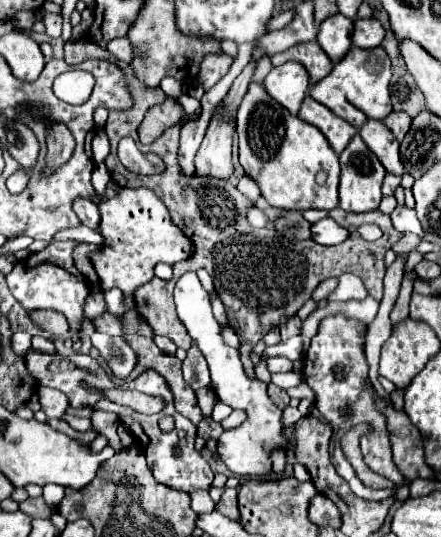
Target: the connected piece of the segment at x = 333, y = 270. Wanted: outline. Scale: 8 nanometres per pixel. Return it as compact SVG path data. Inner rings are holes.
M120 62L119 67L126 75L127 89L131 95L135 95L135 107L131 111L109 111L109 119L105 125L105 131L109 133L111 141L111 153L105 159L105 165L111 173L111 179L119 187L147 187L163 199L163 203L171 211L173 223L195 243L195 255L191 261L181 261L173 265L173 277L165 282L163 279L151 279L143 287L135 291L135 305L137 313L151 325L155 335L169 337L177 347L189 349L189 335L187 329L180 321L173 299L175 283L184 272L197 271L200 268L207 269L209 275L215 281L215 289L219 293L219 299L223 301L227 309L227 317L233 323L239 341L241 341L241 357L247 375L255 377L253 363L249 361L251 349L259 343L259 339L269 331L269 327L277 327L281 321L293 317L301 305L311 297L313 289L329 279L339 277L343 273L355 273L365 283L371 297L377 301L383 299L383 277L385 277L385 253L391 249L395 241L399 241L401 233L393 229L389 215L381 213L379 209L367 211L367 213L347 213L343 209L335 209L335 219L341 225L347 225L351 231L351 237L335 247L323 247L315 241L299 241L299 243L285 243L277 231L273 229L255 229L245 219L245 209L253 203L247 201L237 187L233 187L229 181L213 179L213 177L183 177L177 163L177 145L179 145L179 127L167 129L155 143L149 145L149 151L159 155L167 169L161 175L137 175L129 173L121 161L117 159L117 143L121 137L137 137L137 125L143 119L145 111L161 101L165 101L165 93L157 89L145 89L135 77L133 70L126 63ZM363 223L377 223L383 229L383 237L379 241L365 241L359 235L359 227Z

